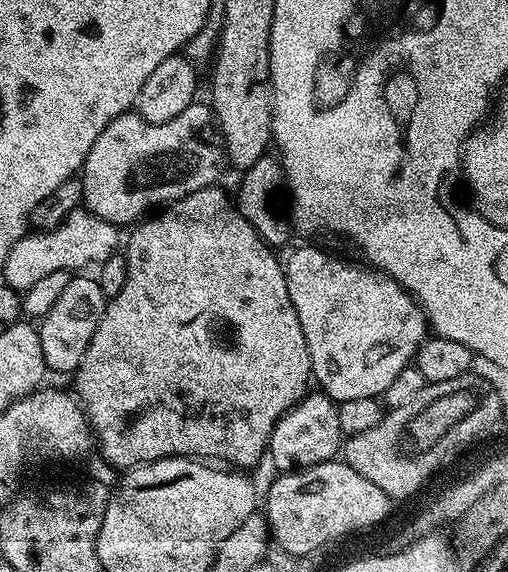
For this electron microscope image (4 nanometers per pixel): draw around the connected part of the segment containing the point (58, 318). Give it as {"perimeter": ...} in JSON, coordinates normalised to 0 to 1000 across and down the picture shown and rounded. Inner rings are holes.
{"perimeter":[[[150,481],[120,519],[110,524],[106,537],[89,554],[77,556],[75,573],[83,593],[83,621],[87,636],[110,652],[148,654],[161,635],[169,614],[177,607],[177,593],[185,593],[185,579],[193,579],[193,565],[201,565],[201,551],[209,544],[215,521],[201,509],[195,490],[187,483]]]}

